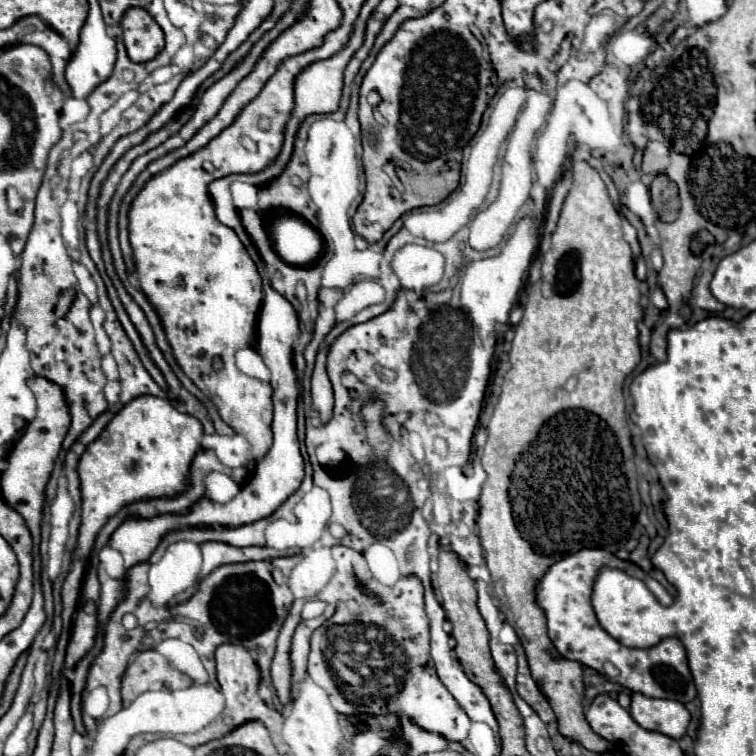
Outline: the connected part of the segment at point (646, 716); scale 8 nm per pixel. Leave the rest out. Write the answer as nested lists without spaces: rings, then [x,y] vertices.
[[[633,694],[631,700],[631,716],[635,722],[639,722],[639,726],[667,734],[675,740],[685,736],[691,714],[681,702],[647,698],[643,694]]]

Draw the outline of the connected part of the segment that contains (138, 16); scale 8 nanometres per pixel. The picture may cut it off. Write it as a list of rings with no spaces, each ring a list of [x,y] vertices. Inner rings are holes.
[[[131,6],[121,20],[123,42],[133,62],[147,62],[155,58],[165,46],[165,34],[155,18],[139,6]]]

